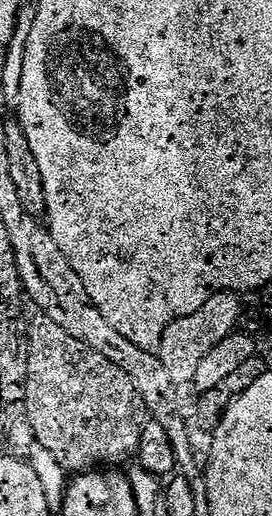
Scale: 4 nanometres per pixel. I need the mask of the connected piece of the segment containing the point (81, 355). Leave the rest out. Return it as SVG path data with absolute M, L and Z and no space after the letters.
M41 313L35 316L28 335L28 341L34 347L34 360L31 360L30 365L30 413L27 417L28 427L34 430L36 443L46 447L67 473L114 469L122 465L118 463L129 464L138 454L140 437L148 422L145 403L136 391L132 377L128 377L120 365L114 365L96 349L70 337L51 317Z

